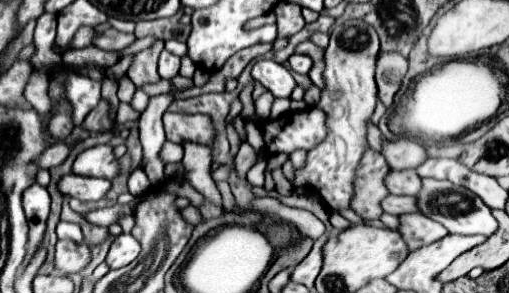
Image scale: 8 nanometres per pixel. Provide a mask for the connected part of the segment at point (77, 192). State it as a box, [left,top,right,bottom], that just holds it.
[57,174,111,202]

